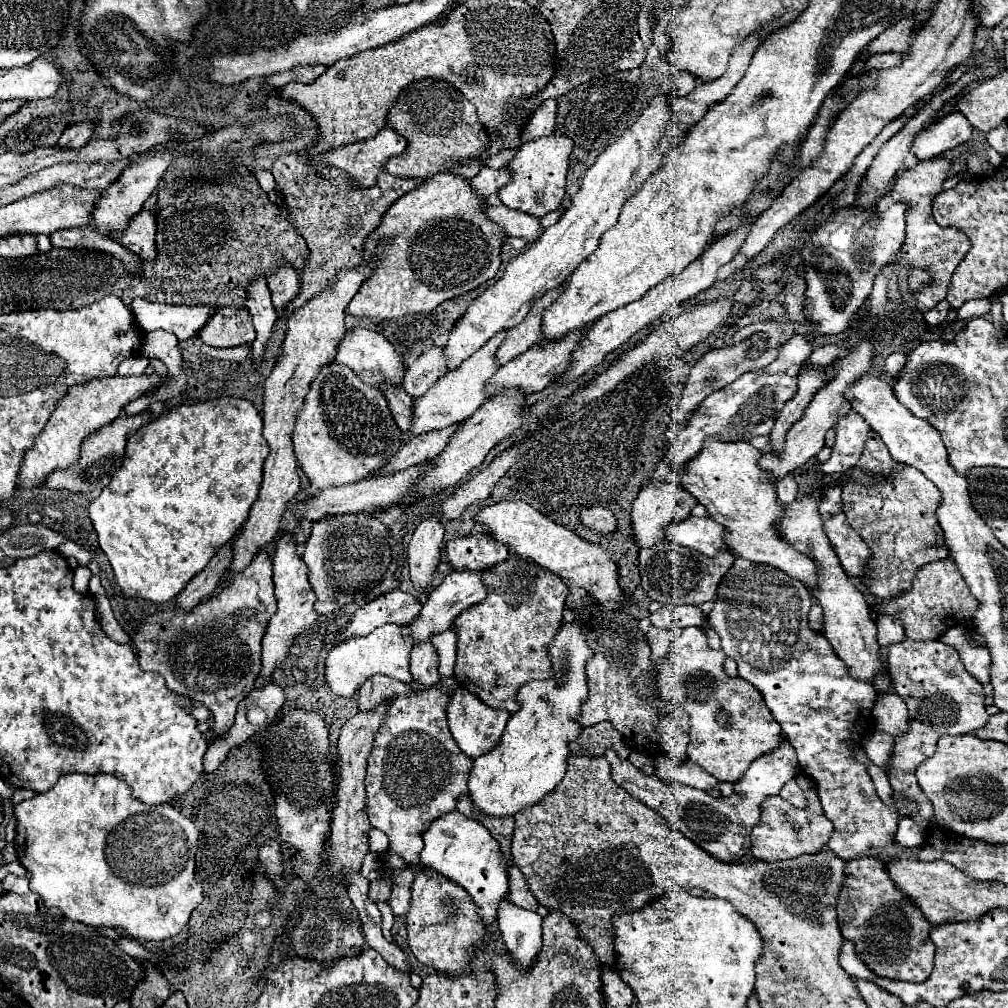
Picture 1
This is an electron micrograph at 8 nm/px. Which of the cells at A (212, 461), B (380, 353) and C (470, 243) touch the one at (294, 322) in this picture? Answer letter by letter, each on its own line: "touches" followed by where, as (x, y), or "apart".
A: touches (262, 475)
B: touches (337, 347)
C: touches (359, 285)

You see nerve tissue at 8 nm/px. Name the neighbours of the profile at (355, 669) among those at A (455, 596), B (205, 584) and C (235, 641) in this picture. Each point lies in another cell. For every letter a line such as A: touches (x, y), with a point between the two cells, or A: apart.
A: touches (410, 634)
B: apart
C: apart

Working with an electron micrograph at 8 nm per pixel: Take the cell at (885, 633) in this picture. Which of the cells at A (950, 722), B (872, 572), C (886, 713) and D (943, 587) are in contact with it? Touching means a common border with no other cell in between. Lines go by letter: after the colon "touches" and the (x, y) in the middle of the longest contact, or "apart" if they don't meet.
A: touches (894, 642)
B: apart
C: apart
D: touches (895, 618)

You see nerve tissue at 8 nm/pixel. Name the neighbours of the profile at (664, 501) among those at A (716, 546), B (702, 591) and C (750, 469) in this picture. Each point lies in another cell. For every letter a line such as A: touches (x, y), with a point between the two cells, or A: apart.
A: touches (674, 522)
B: touches (653, 545)
C: touches (689, 493)

